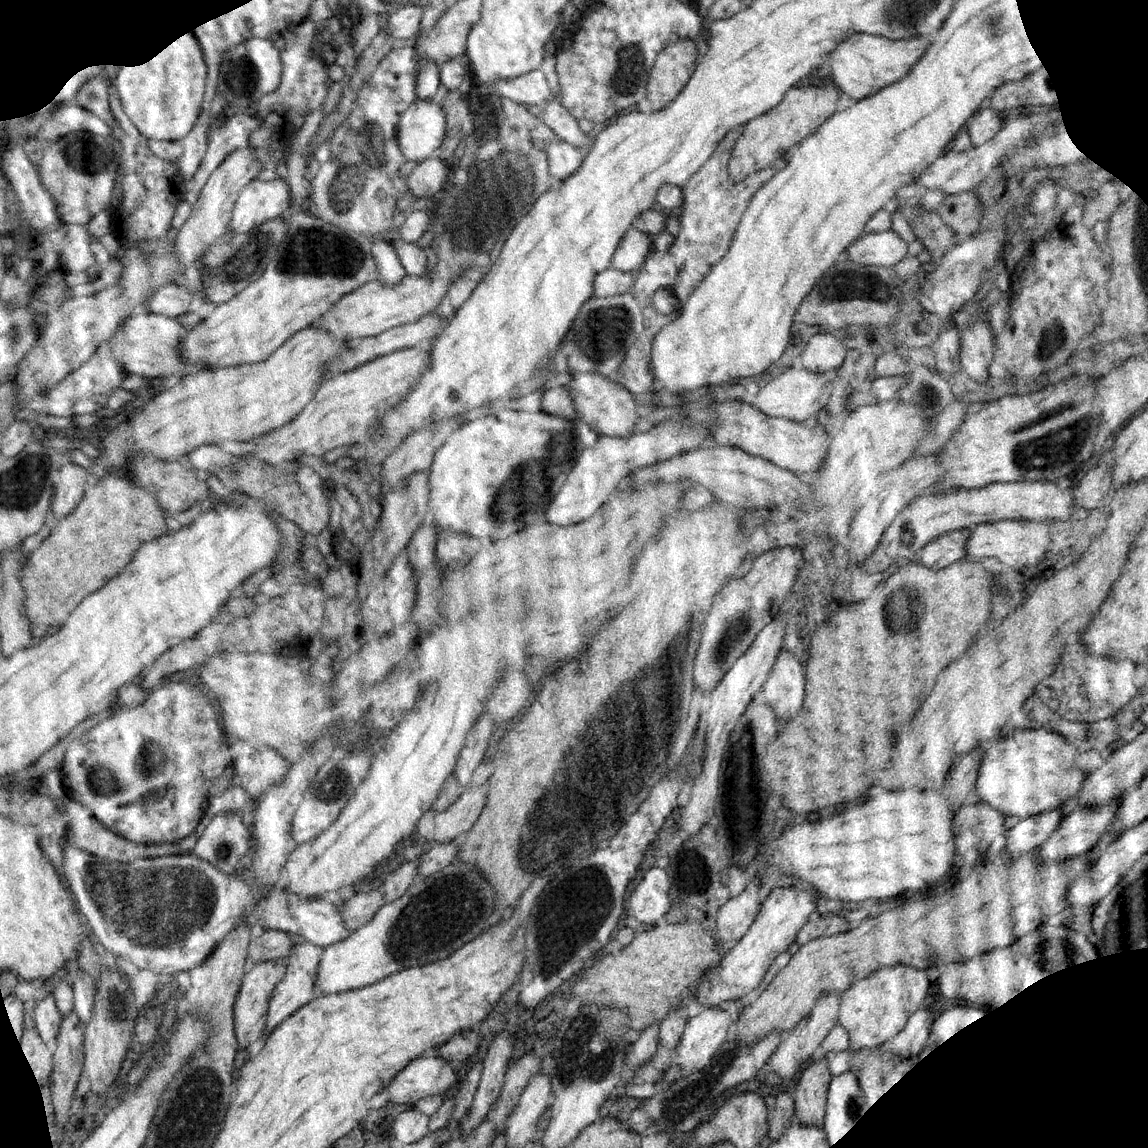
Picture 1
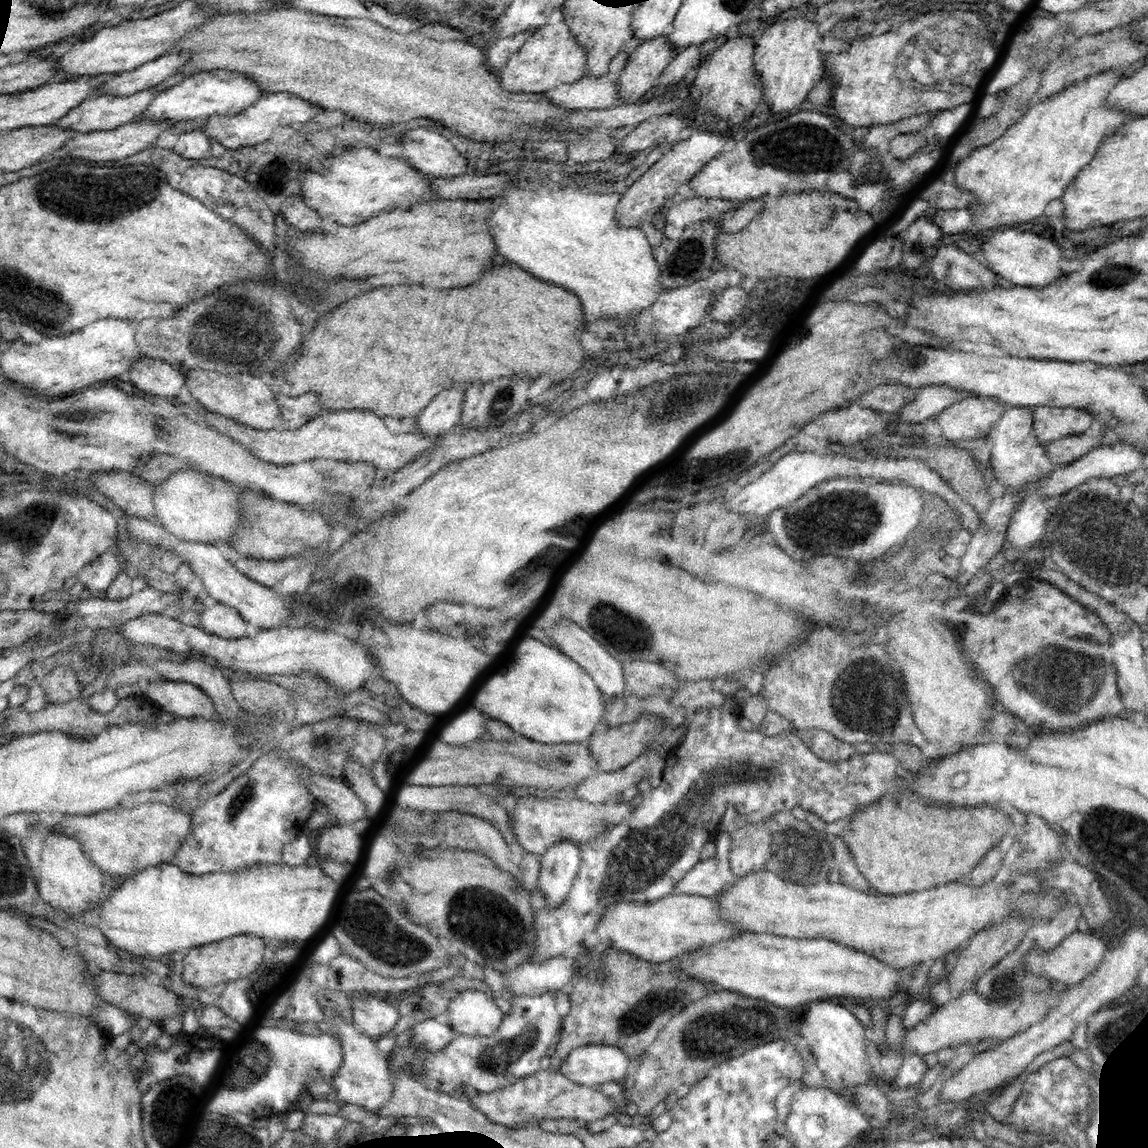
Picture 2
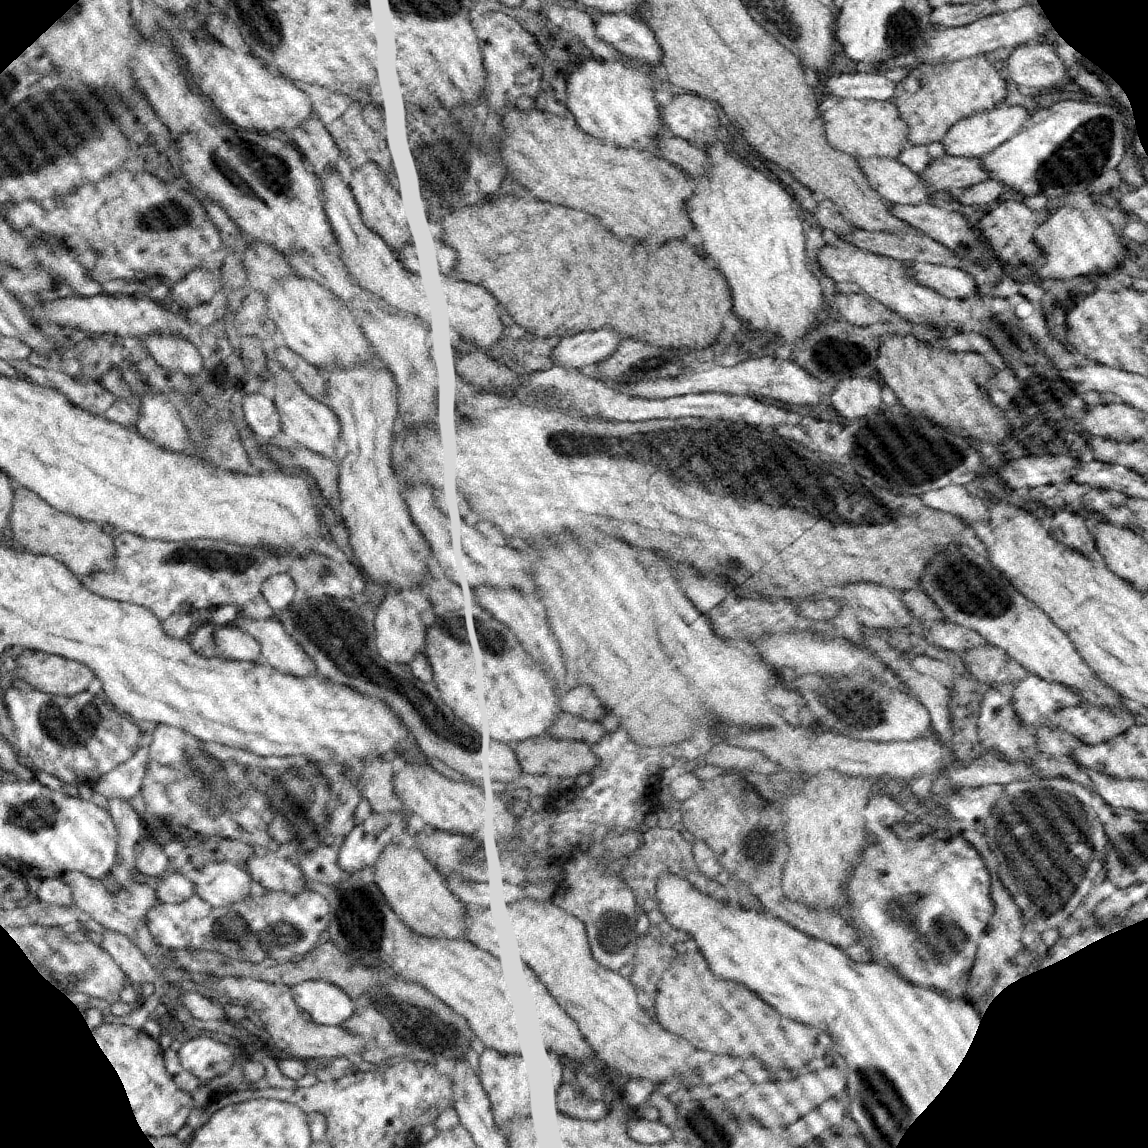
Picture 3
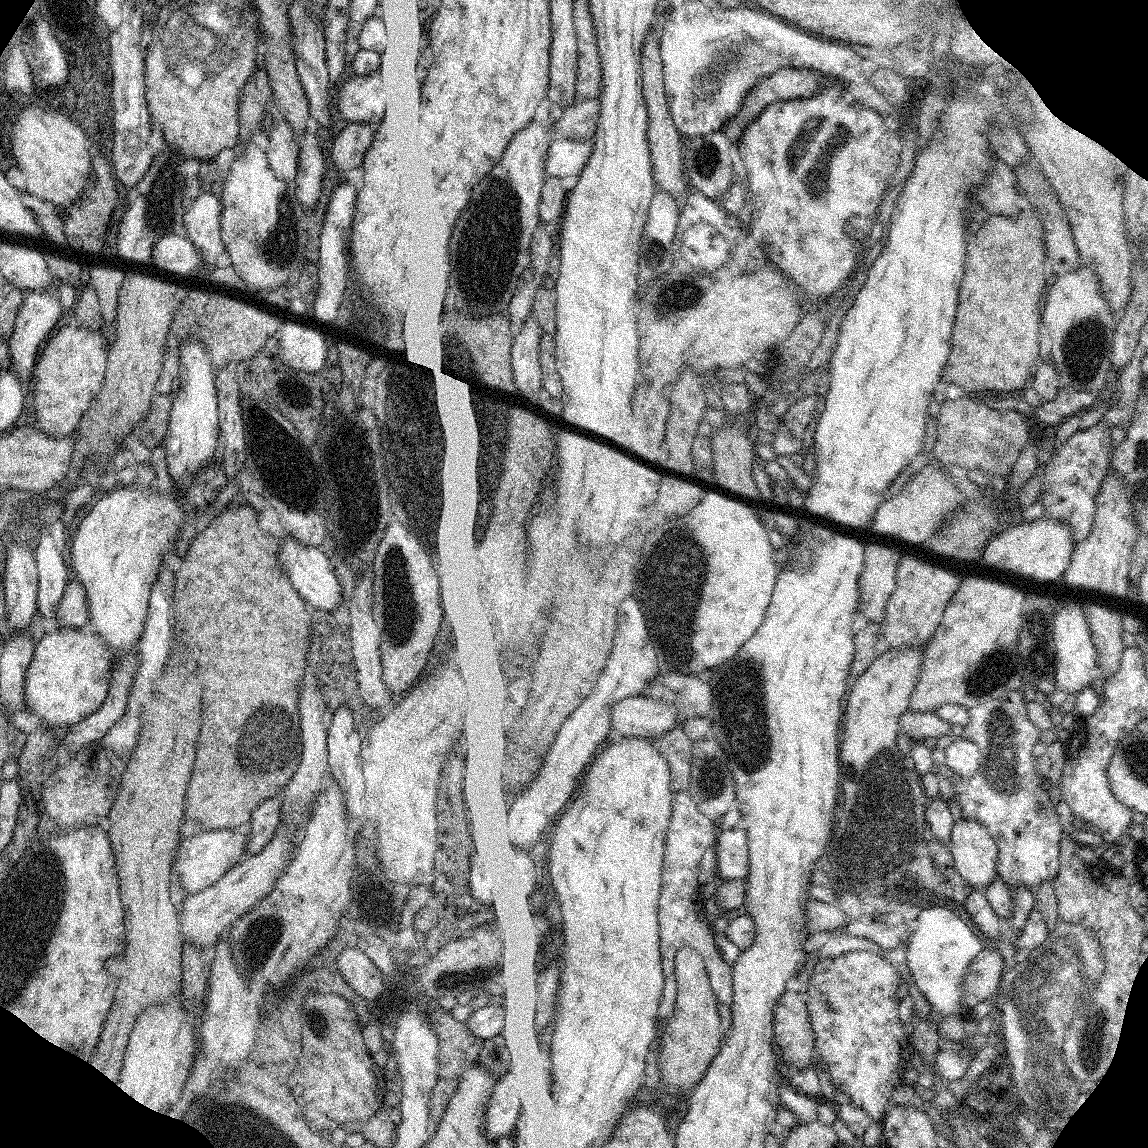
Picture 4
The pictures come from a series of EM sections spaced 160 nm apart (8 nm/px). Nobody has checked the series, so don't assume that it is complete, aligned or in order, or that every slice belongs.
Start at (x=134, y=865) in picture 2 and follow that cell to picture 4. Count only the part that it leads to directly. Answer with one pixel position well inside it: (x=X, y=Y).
(x=694, y=1035)

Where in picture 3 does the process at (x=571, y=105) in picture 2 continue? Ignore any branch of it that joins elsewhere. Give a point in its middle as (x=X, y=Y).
(x=896, y=182)

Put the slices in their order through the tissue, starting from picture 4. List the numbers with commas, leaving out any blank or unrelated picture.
4, 1, 3, 2

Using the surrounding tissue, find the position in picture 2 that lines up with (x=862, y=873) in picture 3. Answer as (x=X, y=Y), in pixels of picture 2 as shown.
(x=966, y=660)

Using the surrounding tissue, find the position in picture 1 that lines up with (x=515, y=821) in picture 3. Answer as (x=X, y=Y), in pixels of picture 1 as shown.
(x=366, y=426)

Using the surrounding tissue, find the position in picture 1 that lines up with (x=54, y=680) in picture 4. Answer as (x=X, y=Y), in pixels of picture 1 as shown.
(x=1061, y=780)

